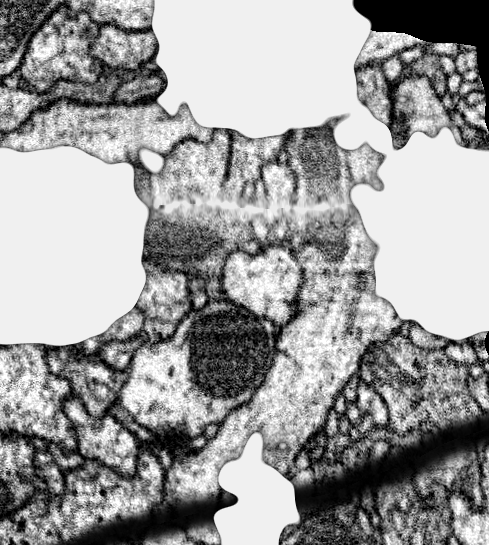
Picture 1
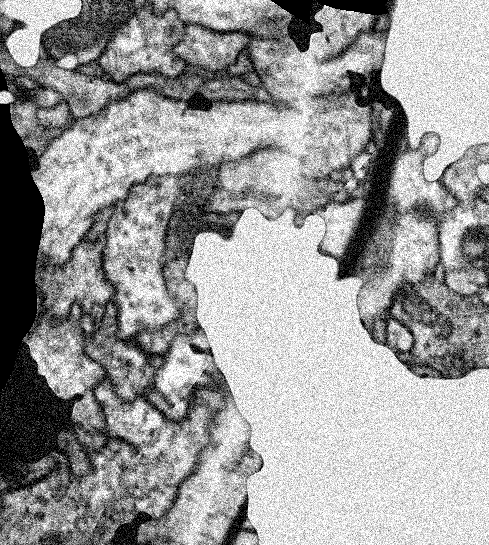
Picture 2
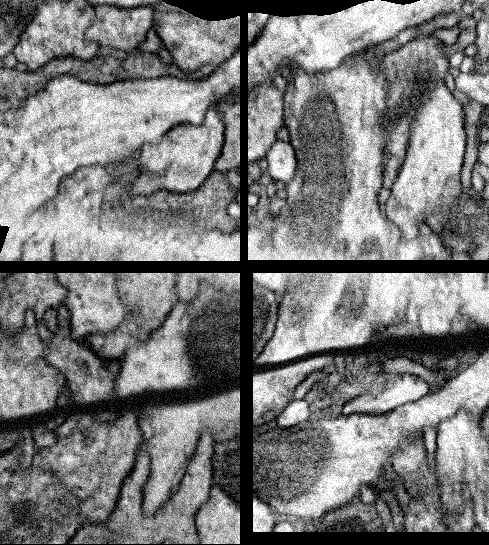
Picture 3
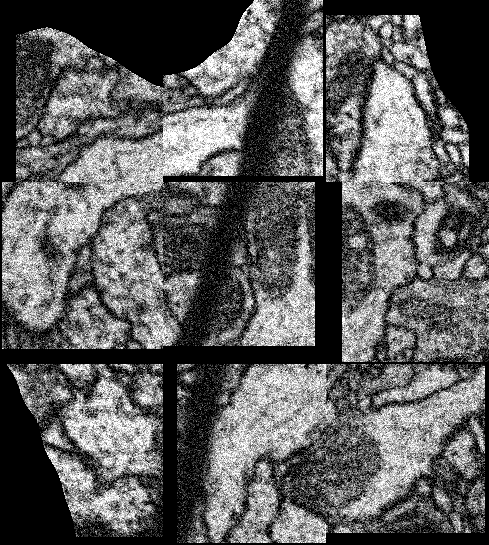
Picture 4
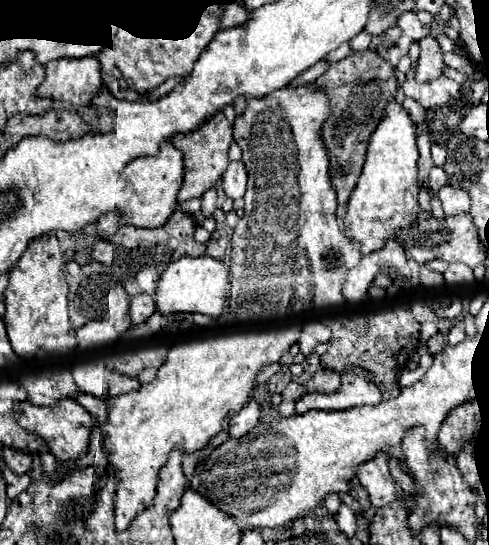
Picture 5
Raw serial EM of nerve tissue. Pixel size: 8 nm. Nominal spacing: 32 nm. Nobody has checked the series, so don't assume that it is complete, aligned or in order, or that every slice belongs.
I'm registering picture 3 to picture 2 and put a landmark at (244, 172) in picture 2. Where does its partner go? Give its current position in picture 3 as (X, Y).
(164, 149)

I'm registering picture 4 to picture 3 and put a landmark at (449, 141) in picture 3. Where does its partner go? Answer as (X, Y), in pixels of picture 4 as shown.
(406, 113)

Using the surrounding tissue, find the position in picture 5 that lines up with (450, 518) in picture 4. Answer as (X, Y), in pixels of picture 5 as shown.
(351, 539)

